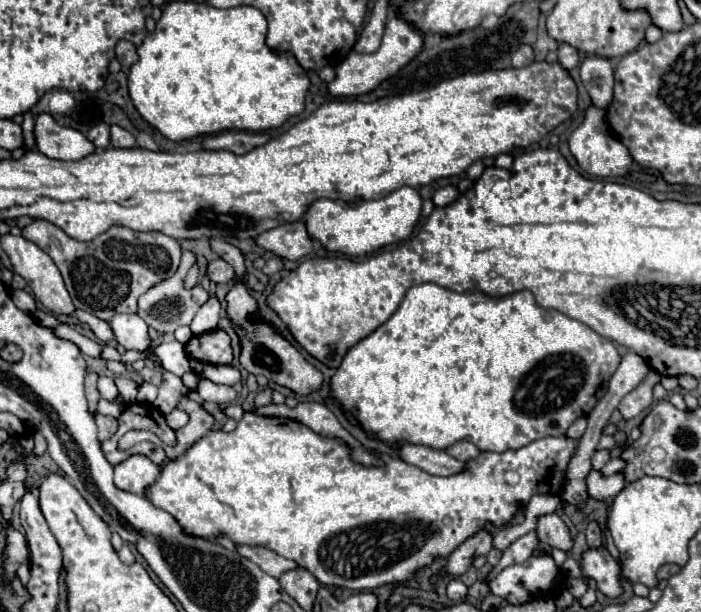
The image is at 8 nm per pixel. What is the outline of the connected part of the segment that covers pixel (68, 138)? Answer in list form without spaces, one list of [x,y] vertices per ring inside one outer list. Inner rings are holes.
[[[50,113],[36,115],[34,139],[36,149],[50,159],[76,161],[94,151],[94,145],[80,131],[58,125]]]

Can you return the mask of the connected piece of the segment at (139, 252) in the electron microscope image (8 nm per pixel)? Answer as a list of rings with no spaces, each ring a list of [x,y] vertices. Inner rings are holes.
[[[36,219],[22,229],[22,235],[54,259],[76,309],[84,309],[104,321],[110,321],[116,313],[136,313],[138,297],[152,289],[152,285],[172,277],[178,271],[182,255],[176,239],[158,231],[136,233],[128,227],[110,227],[92,243],[82,243],[68,237],[60,227]]]

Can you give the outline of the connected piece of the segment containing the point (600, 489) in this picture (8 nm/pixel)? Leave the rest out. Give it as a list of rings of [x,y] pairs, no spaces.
[[[592,469],[590,475],[586,477],[586,483],[588,483],[588,493],[592,499],[610,503],[616,497],[616,493],[620,493],[620,489],[624,487],[624,477],[622,475],[604,477],[600,475],[600,471]]]

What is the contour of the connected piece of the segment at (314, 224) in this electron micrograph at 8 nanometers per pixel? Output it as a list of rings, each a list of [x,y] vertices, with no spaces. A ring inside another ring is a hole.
[[[400,187],[390,195],[376,201],[332,201],[318,199],[304,213],[304,223],[308,225],[308,233],[312,233],[314,241],[320,241],[326,251],[344,253],[350,257],[362,257],[372,251],[378,251],[386,245],[398,243],[406,239],[420,217],[422,199],[416,189]]]

